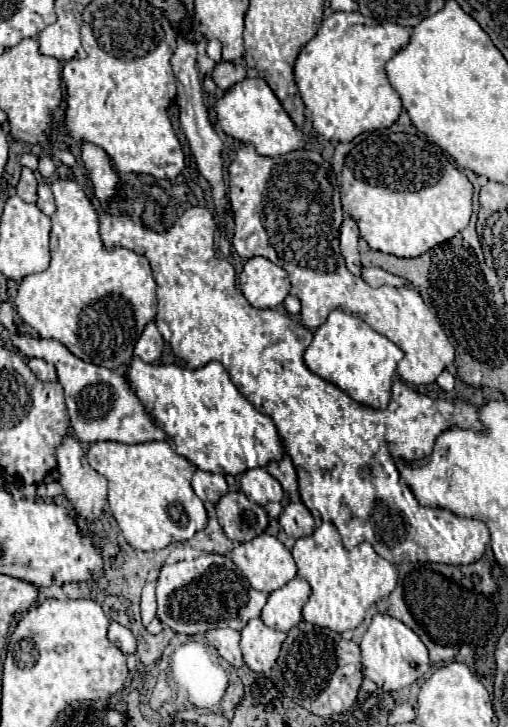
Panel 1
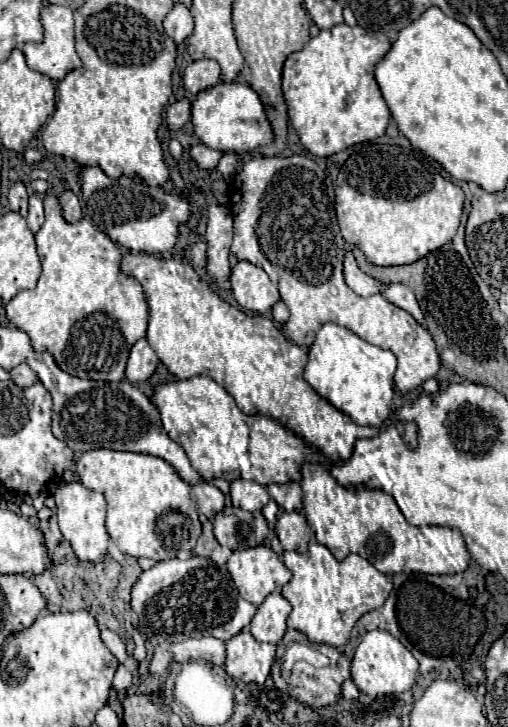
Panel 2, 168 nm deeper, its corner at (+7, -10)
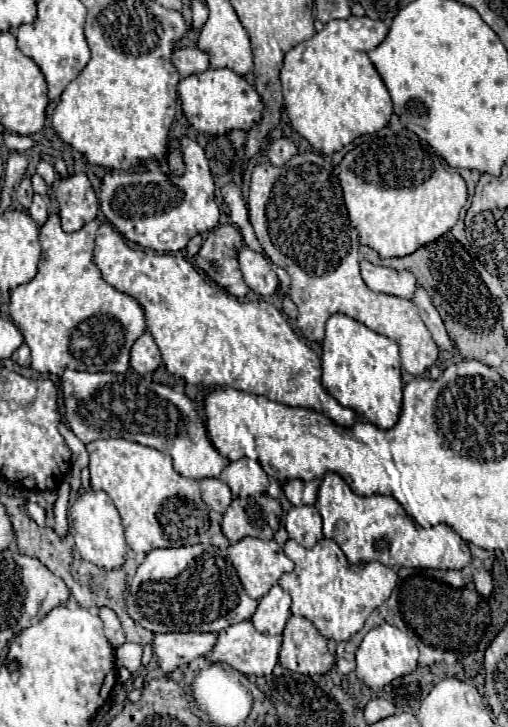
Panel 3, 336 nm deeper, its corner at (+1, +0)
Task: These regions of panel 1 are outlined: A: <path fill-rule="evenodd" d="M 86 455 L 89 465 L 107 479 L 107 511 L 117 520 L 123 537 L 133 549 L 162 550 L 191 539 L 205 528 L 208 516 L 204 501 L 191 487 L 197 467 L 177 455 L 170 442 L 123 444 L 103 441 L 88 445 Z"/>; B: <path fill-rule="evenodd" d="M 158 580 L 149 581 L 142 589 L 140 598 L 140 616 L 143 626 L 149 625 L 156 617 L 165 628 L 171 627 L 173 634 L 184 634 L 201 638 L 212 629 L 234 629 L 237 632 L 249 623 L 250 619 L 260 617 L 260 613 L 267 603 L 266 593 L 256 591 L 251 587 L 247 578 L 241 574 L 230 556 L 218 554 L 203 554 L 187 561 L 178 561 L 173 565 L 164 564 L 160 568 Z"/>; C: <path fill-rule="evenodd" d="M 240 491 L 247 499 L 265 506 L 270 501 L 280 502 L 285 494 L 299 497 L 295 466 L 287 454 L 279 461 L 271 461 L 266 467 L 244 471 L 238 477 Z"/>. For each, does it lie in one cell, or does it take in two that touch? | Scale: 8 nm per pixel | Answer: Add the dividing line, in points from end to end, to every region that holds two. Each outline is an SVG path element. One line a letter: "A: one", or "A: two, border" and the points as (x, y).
A: one
B: two, border (157, 580), (155, 586), (156, 615)
C: two, border (264, 467), (282, 486), (285, 493)

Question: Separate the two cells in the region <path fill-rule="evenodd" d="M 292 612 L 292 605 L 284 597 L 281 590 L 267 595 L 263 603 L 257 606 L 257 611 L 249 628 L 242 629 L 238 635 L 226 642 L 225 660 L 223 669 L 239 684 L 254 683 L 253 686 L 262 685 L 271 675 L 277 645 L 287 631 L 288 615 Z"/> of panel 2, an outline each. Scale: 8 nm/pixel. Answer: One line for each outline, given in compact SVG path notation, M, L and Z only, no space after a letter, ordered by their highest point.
M281 590L267 595L263 603L257 606L257 611L249 626L252 637L260 643L278 645L287 631L288 615L292 605L284 597Z
M249 628L226 642L223 669L239 684L262 685L271 675L277 645L260 643L252 637Z

